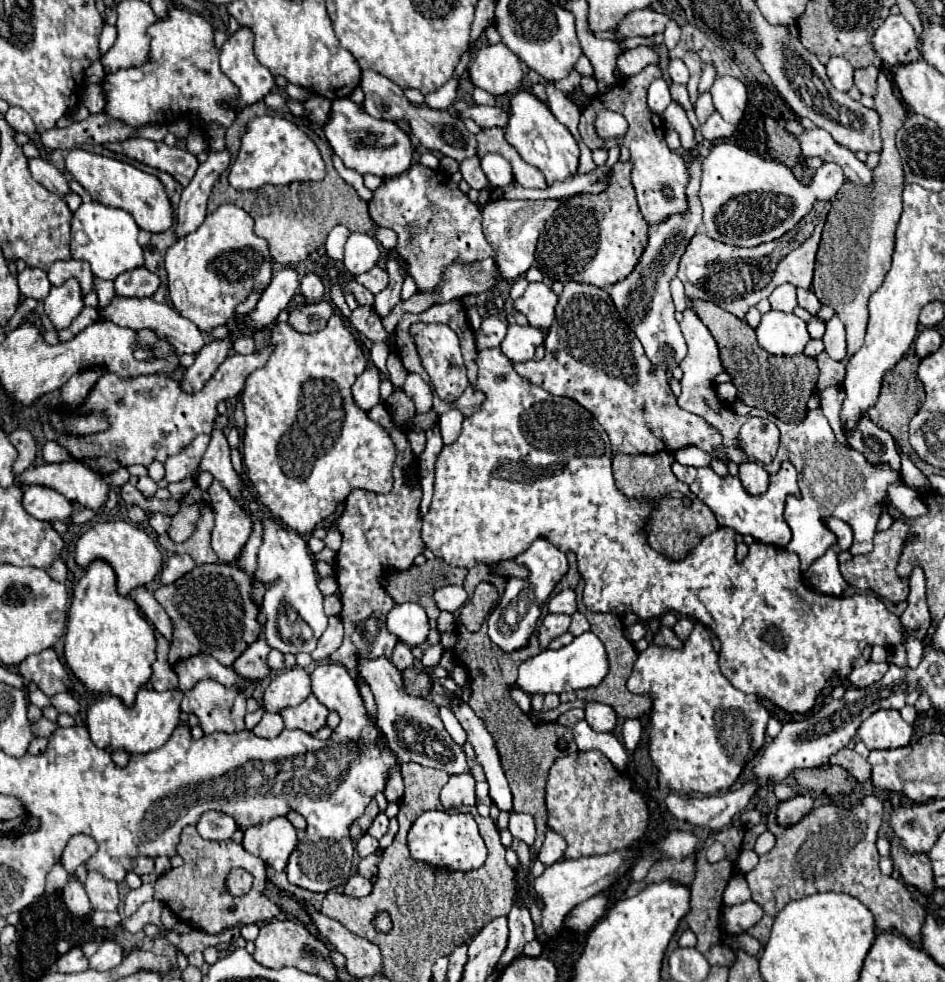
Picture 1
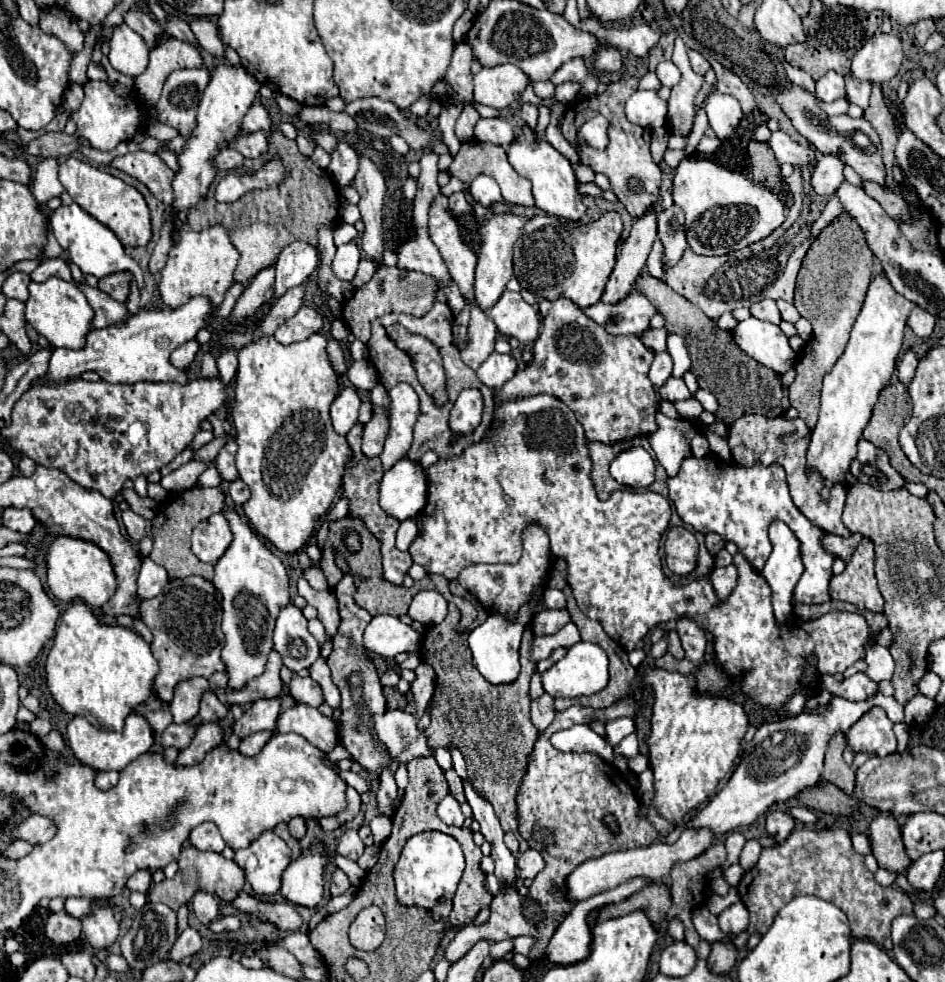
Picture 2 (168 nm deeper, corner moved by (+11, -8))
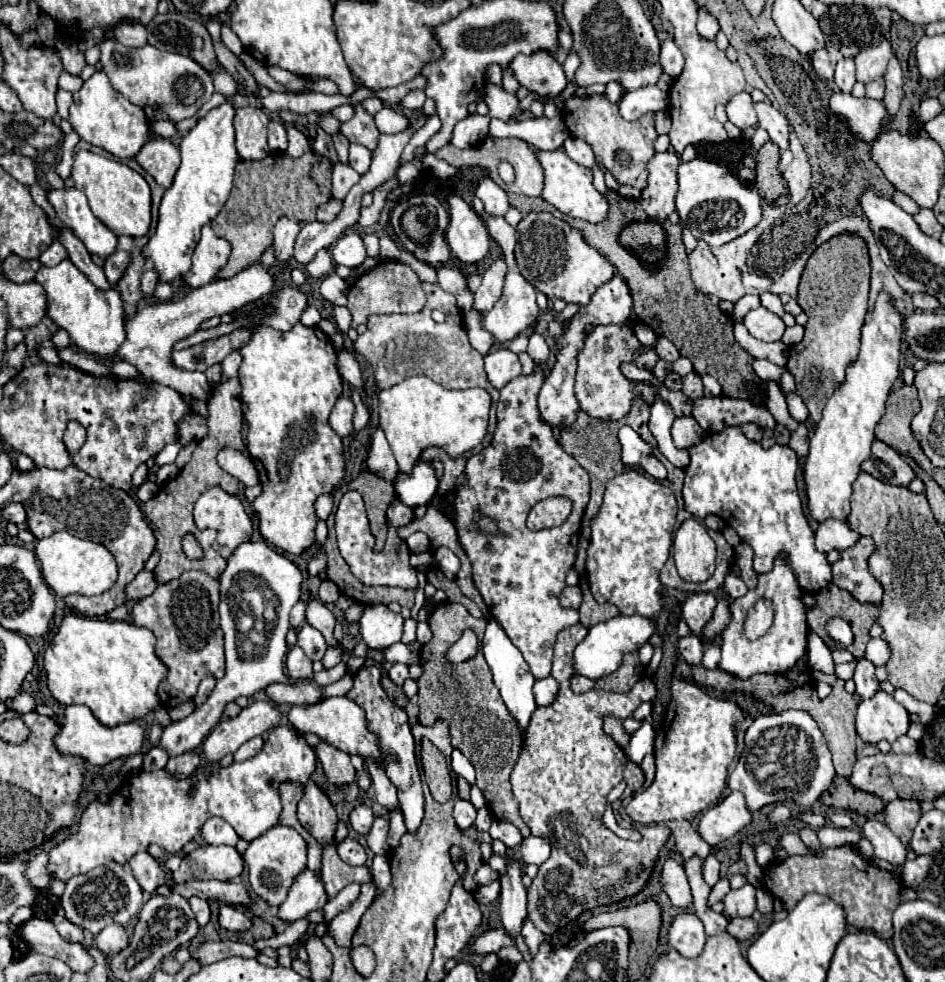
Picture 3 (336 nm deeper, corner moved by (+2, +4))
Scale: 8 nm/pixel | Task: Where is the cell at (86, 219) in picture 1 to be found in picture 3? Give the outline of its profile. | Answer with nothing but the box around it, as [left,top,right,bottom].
[47,188,117,258]

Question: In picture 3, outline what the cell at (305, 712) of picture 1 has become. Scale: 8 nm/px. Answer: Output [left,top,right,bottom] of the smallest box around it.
[289,698,379,758]

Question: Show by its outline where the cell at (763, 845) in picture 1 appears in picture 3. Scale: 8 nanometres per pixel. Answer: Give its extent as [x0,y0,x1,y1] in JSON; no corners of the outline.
[755,842,775,868]

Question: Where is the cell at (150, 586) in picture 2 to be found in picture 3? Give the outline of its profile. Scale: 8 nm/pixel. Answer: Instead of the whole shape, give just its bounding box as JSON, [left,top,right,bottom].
[127,570,159,600]

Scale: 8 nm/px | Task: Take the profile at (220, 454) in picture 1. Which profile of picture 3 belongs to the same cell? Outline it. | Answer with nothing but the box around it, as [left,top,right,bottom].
[159,540,303,756]

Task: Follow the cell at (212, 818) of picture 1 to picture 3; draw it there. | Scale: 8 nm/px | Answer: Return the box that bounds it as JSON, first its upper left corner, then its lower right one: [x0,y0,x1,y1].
[201,818,239,846]

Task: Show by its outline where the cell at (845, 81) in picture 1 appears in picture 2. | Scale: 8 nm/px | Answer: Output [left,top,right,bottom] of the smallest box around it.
[816,70,846,102]

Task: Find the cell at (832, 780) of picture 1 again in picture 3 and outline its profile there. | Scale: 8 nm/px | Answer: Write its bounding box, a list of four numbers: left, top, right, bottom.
[821,776,885,816]

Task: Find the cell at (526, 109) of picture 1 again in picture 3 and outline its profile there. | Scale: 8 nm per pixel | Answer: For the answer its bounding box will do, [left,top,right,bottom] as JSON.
[535,148,607,222]

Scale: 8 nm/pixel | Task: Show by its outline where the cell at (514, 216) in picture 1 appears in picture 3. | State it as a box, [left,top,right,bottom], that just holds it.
[475,256,507,312]

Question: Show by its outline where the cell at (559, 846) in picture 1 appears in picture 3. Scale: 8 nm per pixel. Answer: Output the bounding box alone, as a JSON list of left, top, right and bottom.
[521,836,551,866]

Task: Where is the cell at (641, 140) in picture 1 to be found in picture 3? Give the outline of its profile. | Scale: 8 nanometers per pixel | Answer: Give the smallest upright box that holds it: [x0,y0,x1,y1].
[561,94,657,190]

